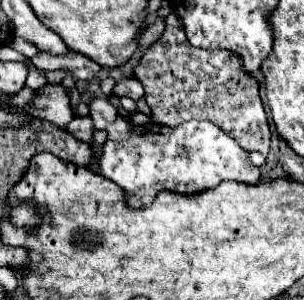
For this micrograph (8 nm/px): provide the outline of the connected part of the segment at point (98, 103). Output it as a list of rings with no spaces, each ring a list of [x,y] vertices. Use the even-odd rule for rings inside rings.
[[[94,98],[90,104],[90,118],[94,122],[94,128],[104,130],[108,126],[108,122],[114,122],[114,118],[118,118],[118,110],[106,100],[106,98]]]

